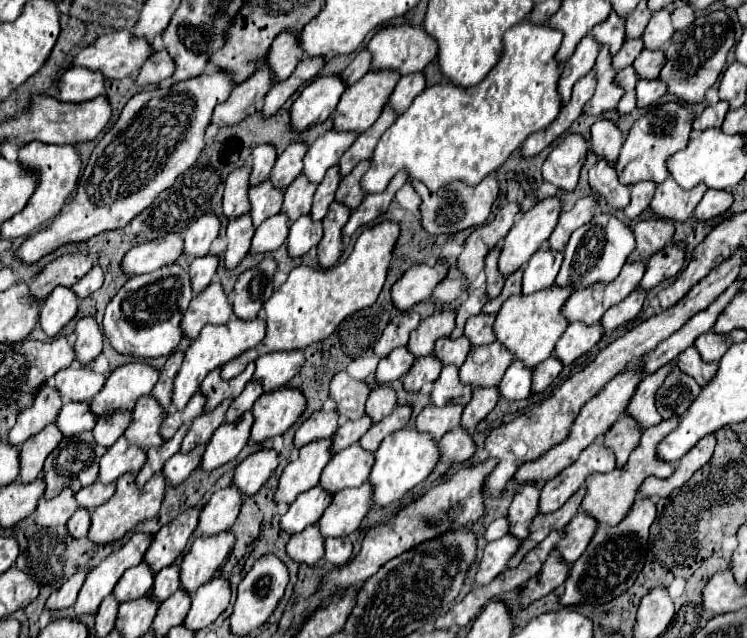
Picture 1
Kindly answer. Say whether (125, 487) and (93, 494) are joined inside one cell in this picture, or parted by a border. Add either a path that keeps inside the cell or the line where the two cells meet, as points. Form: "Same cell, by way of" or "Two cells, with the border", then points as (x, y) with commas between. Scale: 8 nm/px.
Two cells, with the border (90, 512), (94, 511), (96, 507), (100, 507), (100, 505), (107, 503), (110, 500), (110, 497), (114, 496), (116, 490), (115, 483)

